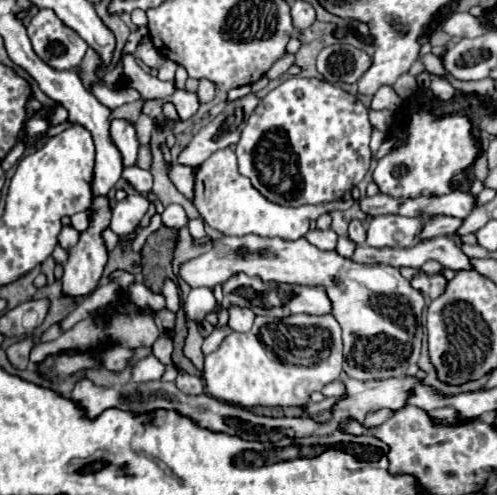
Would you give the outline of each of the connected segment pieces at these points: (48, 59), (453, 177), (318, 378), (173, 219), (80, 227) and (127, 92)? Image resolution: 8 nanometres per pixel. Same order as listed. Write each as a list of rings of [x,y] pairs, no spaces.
[[[39,10],[27,24],[35,54],[55,70],[77,68],[87,50],[87,42],[65,26],[53,10]]]
[[[423,108],[411,116],[411,122],[423,122],[423,132],[407,132],[405,146],[395,148],[377,162],[373,180],[383,194],[393,198],[415,198],[421,192],[451,192],[453,184],[463,178],[463,172],[473,164],[481,150],[479,140],[471,134],[471,120],[463,114],[437,118],[431,116],[429,108]]]
[[[293,314],[285,320],[255,316],[249,332],[231,332],[215,352],[205,356],[205,388],[211,396],[245,408],[301,406],[311,392],[337,380],[341,366],[343,340],[339,322],[321,322],[319,316],[311,314]]]
[[[179,204],[167,206],[161,218],[163,218],[163,224],[165,224],[165,226],[175,228],[175,230],[181,230],[181,228],[185,228],[185,226],[189,224],[189,218],[187,218],[185,210],[183,210]]]
[[[86,210],[85,212],[76,213],[70,217],[70,225],[76,229],[78,232],[83,232],[89,227],[89,220],[91,217],[91,212]]]
[[[93,86],[93,94],[97,96],[97,100],[101,104],[105,104],[111,110],[141,99],[140,93],[129,86],[123,90],[115,90],[115,88],[107,88],[107,86]]]

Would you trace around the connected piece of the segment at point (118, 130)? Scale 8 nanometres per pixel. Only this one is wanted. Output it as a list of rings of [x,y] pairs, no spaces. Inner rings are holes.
[[[113,118],[111,120],[111,138],[119,152],[123,154],[125,166],[137,162],[137,152],[139,152],[139,138],[135,124],[125,118]]]

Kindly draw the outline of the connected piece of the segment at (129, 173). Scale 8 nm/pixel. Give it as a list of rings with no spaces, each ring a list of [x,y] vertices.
[[[129,166],[123,170],[123,178],[139,192],[139,194],[145,194],[153,188],[153,176],[149,170],[143,170],[139,166]]]

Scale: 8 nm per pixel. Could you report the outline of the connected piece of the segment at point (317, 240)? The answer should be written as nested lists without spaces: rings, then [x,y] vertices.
[[[309,230],[307,240],[311,240],[311,244],[315,244],[319,250],[335,250],[337,244],[337,234],[333,230]]]

